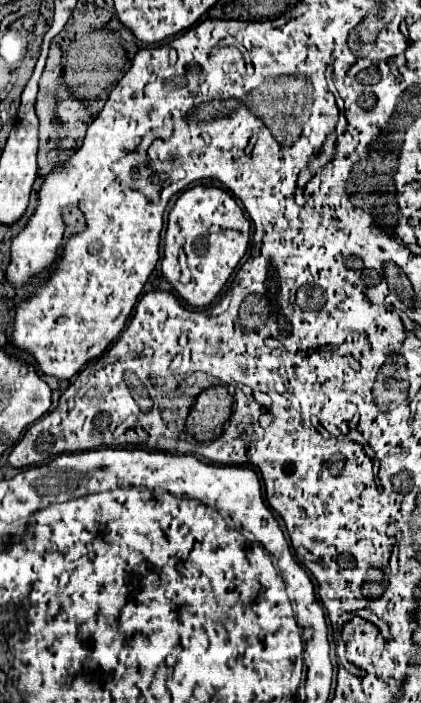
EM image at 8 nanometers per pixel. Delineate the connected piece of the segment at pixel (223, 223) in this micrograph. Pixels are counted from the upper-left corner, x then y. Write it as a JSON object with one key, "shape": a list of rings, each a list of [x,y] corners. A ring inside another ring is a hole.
{"shape":[[[193,186],[187,188],[175,202],[173,210],[167,218],[167,234],[163,244],[163,260],[161,260],[161,272],[165,280],[175,288],[175,294],[185,300],[193,308],[205,308],[209,306],[225,282],[229,280],[231,272],[243,258],[247,244],[249,244],[249,220],[245,218],[243,210],[237,206],[235,198],[217,186]]]}

